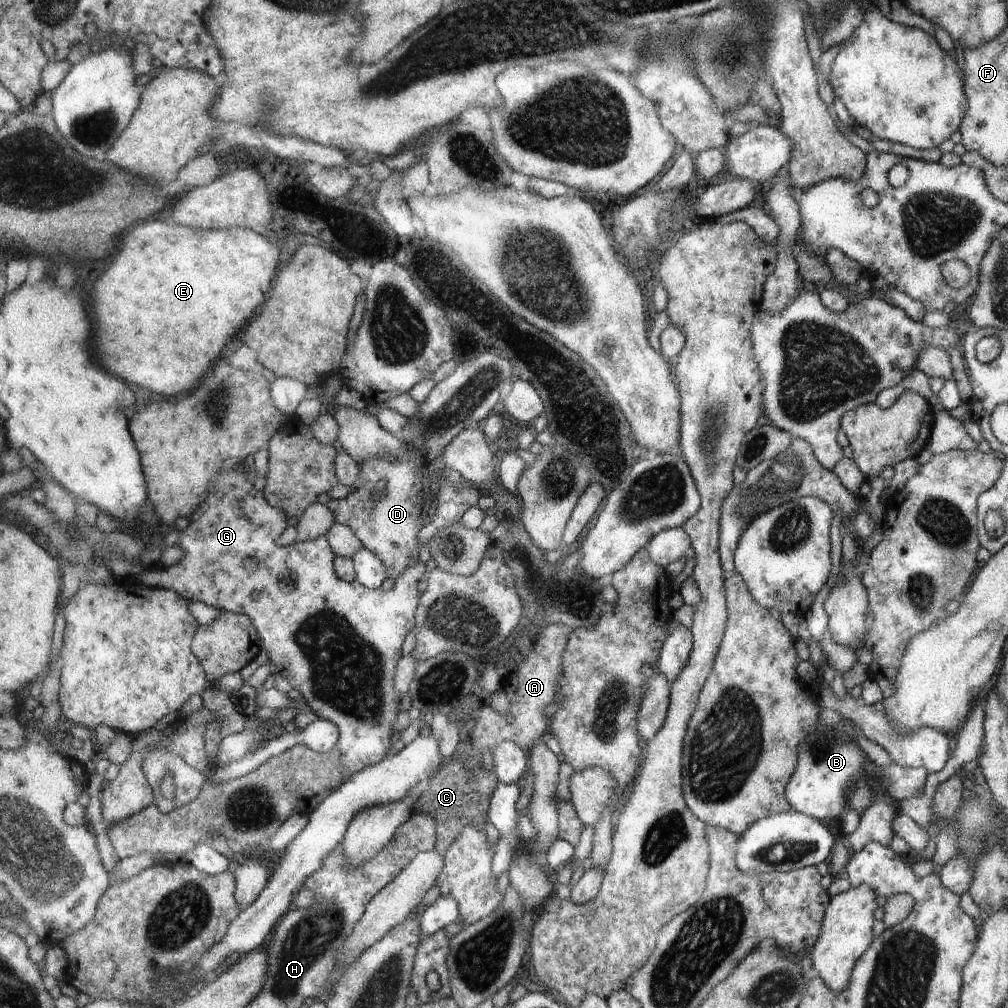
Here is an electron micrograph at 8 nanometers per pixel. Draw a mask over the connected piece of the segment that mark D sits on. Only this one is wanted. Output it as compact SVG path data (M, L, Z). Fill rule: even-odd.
M417 448L411 449L411 456L403 460L385 460L371 458L360 466L361 474L351 495L339 500L336 510L336 522L351 527L364 547L377 554L385 564L387 578L396 580L407 572L407 568L415 566L419 558L419 534L427 517L428 510L423 505L423 481L421 462L426 461ZM385 480L383 493L377 502L372 502L377 484Z

